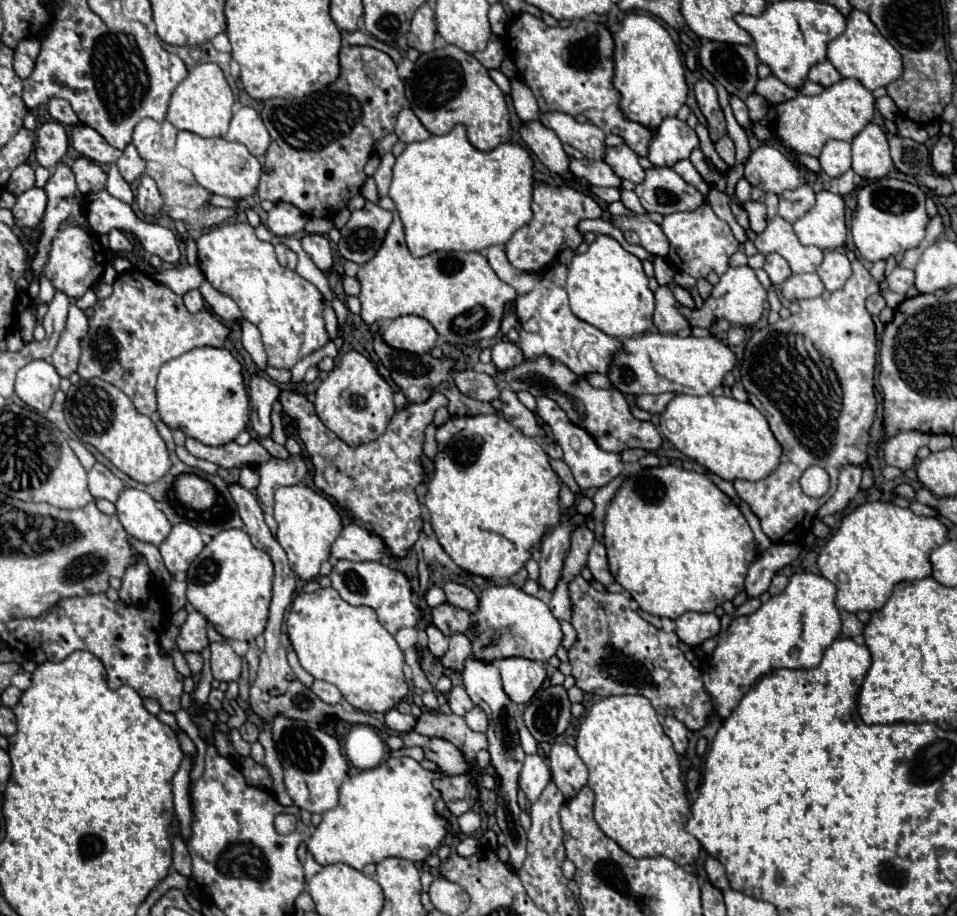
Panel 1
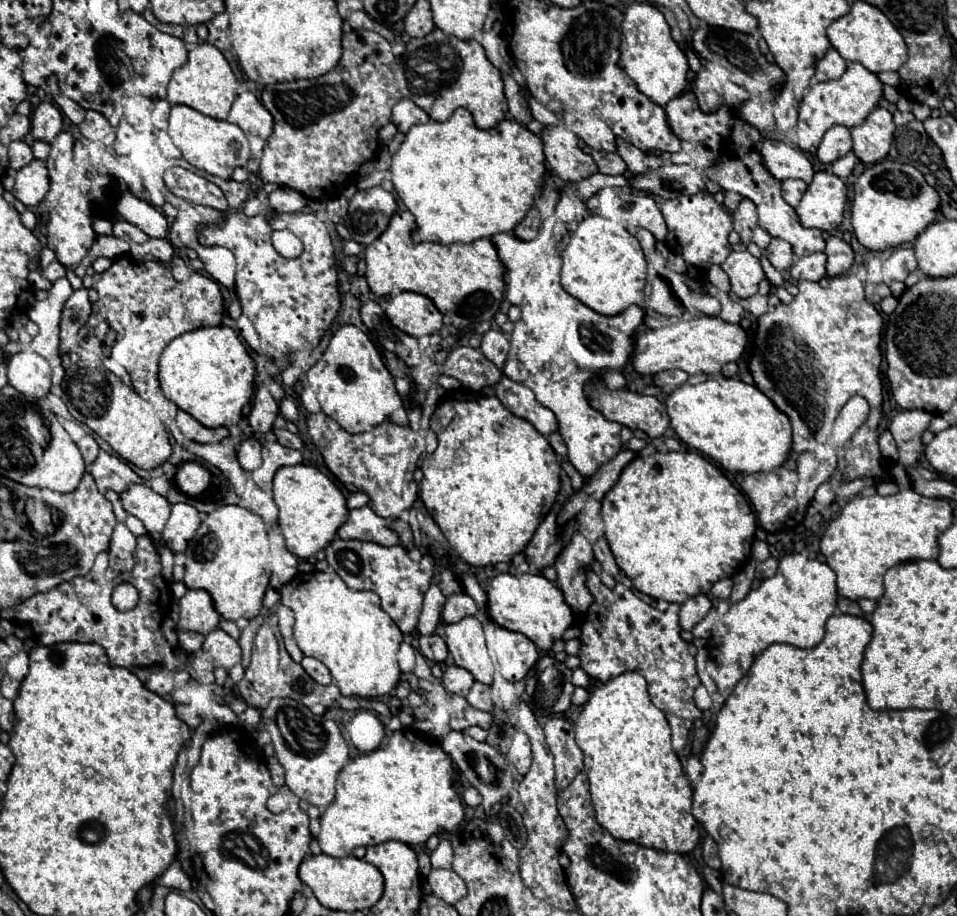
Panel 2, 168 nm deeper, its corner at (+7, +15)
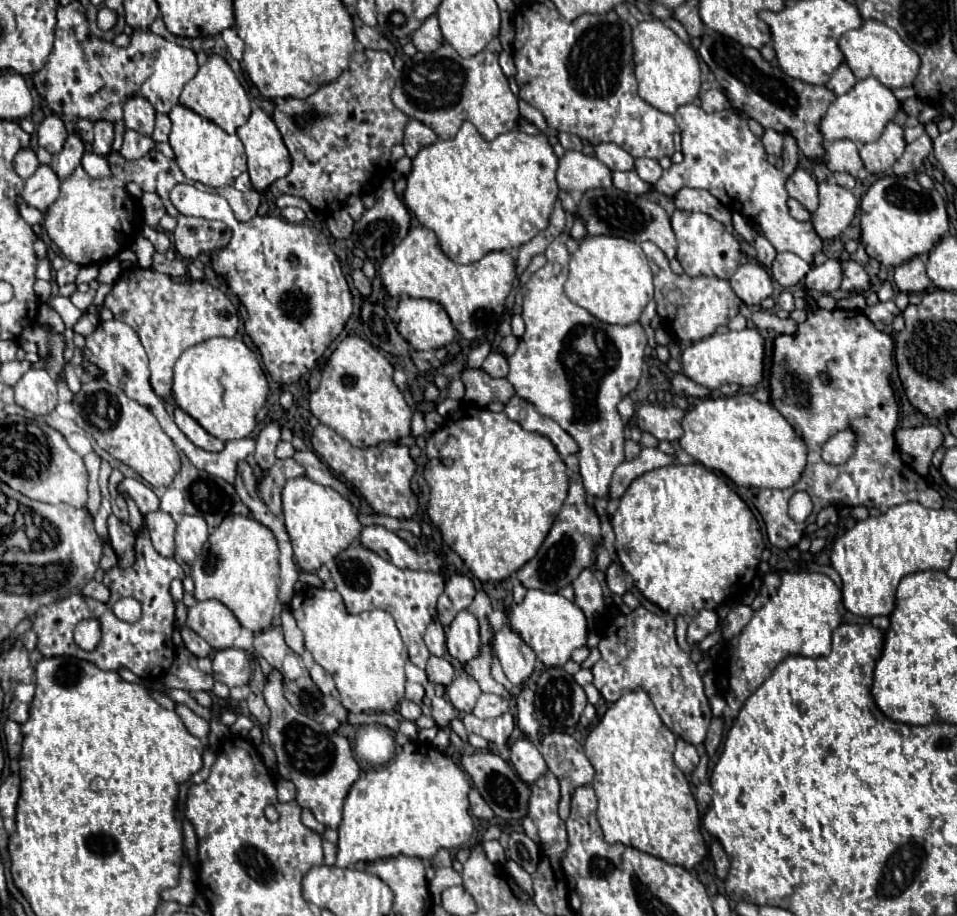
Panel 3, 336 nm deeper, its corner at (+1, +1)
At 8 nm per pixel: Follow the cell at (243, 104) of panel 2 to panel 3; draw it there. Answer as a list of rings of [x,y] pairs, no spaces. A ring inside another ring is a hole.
[[[255,109],[247,123],[241,125],[237,129],[237,137],[243,141],[245,145],[245,151],[247,151],[247,159],[249,159],[249,177],[251,177],[251,183],[257,191],[265,191],[275,179],[281,179],[285,177],[289,171],[291,171],[291,159],[289,159],[289,151],[281,139],[281,133],[279,129],[275,127],[273,119],[261,111],[261,109]]]

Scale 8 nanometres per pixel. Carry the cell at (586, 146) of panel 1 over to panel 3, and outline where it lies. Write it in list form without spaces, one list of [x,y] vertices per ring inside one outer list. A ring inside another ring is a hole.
[[[599,143],[595,147],[595,157],[615,171],[631,171],[633,161],[635,161],[625,149],[621,149],[615,143]]]

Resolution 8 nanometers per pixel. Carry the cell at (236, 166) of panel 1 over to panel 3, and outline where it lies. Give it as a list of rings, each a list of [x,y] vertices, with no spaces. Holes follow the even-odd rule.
[[[175,105],[169,113],[173,129],[169,133],[169,145],[175,151],[175,159],[187,179],[199,181],[207,187],[229,187],[235,179],[247,171],[247,155],[237,135],[225,133],[213,121],[207,121],[183,105]]]

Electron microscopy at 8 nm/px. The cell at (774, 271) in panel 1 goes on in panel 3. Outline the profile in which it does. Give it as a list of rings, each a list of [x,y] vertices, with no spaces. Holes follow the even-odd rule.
[[[777,253],[773,265],[771,265],[771,275],[773,279],[789,289],[793,285],[797,285],[809,271],[809,263],[805,263],[801,257],[797,257],[795,253]]]

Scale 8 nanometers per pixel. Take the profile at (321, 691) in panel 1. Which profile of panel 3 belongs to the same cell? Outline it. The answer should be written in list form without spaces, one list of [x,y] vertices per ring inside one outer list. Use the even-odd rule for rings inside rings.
[[[317,663],[311,667],[311,679],[313,679],[313,683],[321,689],[323,695],[329,695],[329,693],[335,689],[335,683],[333,683],[331,675],[329,675],[321,665],[317,665]]]

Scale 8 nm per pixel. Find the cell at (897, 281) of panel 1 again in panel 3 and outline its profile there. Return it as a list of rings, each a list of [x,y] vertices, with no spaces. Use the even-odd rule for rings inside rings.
[[[913,257],[895,269],[895,285],[905,293],[923,293],[929,287],[929,277],[925,273],[925,261]]]

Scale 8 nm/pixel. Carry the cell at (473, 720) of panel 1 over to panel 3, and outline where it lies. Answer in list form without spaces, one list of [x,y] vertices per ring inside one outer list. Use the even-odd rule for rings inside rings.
[[[483,693],[479,697],[475,709],[473,709],[473,715],[487,719],[487,717],[499,717],[507,711],[509,711],[509,703],[505,699],[497,697],[497,695],[491,695],[491,693]]]

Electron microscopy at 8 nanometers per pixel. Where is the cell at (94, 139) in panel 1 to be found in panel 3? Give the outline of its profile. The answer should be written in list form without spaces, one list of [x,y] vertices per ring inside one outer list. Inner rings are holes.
[[[97,121],[95,123],[93,151],[97,155],[107,157],[111,153],[111,143],[113,143],[113,123],[109,123],[109,121]]]

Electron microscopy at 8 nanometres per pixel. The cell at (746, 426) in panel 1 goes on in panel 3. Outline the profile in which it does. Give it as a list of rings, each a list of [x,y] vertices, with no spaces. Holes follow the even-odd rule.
[[[749,393],[731,397],[705,397],[689,409],[681,421],[683,437],[679,439],[695,461],[711,471],[723,473],[739,487],[785,489],[799,481],[805,469],[807,447],[795,429],[769,403],[753,399]]]

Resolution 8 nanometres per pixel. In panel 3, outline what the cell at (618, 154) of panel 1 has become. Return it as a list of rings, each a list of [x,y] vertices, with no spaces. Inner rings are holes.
[[[635,159],[635,171],[643,181],[651,185],[655,185],[661,177],[661,165],[655,159]]]

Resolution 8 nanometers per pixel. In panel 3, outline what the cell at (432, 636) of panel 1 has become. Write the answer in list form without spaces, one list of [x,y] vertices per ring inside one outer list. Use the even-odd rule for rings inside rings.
[[[435,655],[429,657],[425,671],[427,671],[427,677],[429,677],[431,683],[441,683],[441,685],[445,685],[445,687],[453,681],[453,675],[455,675],[453,665],[451,665],[447,659],[435,657]]]

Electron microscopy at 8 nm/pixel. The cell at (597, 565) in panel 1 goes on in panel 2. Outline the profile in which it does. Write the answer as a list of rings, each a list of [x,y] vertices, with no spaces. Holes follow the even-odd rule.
[[[601,537],[601,539],[597,539],[597,543],[593,545],[593,553],[595,553],[595,559],[601,563],[601,567],[607,571],[607,573],[611,573],[611,575],[617,575],[619,573],[619,569],[617,569],[617,565],[615,565],[615,559],[613,559],[613,553],[611,553],[611,549],[609,549],[609,543]]]

